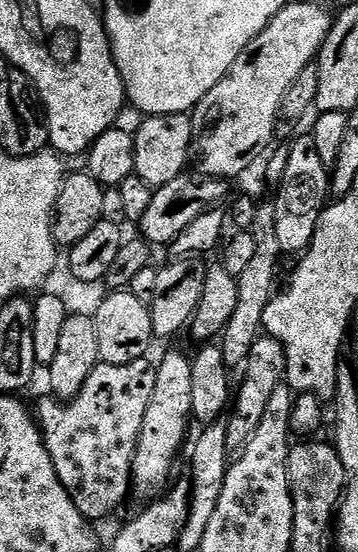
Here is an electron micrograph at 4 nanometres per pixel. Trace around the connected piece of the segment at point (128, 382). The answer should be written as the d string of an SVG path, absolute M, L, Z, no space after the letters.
M147 359L135 360L129 364L97 364L96 369L86 378L82 390L69 404L55 398L47 398L40 404L38 423L44 438L44 445L54 462L54 470L74 506L89 522L104 520L124 499L129 499L132 486L132 463L142 434L142 422L150 397L154 395L155 367Z

